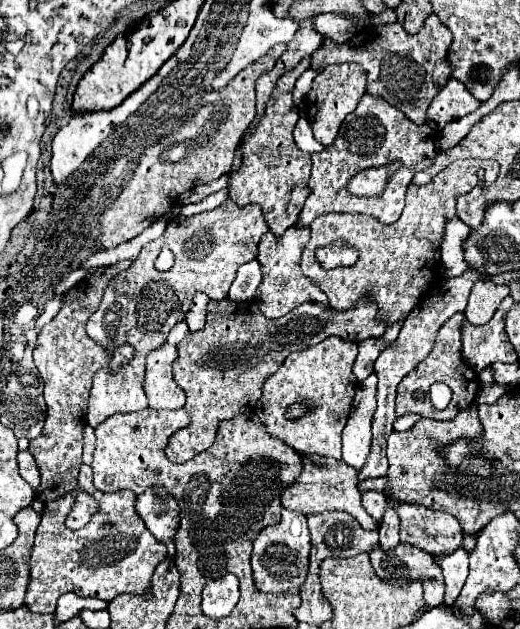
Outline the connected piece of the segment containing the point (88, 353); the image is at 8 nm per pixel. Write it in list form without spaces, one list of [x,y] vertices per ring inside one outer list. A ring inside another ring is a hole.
[[[119,262],[115,266],[99,268],[93,278],[81,280],[73,290],[67,292],[65,304],[61,312],[41,328],[37,336],[37,346],[33,350],[35,366],[45,384],[45,402],[47,402],[47,420],[43,426],[43,434],[31,440],[29,450],[37,460],[41,472],[41,486],[35,496],[43,502],[57,500],[77,484],[77,474],[81,466],[83,452],[83,426],[87,424],[87,398],[91,388],[91,378],[97,370],[105,368],[109,372],[117,372],[133,358],[133,346],[123,344],[113,352],[107,352],[95,340],[85,334],[85,322],[99,308],[105,286],[115,278],[121,270],[129,268],[131,262]]]

